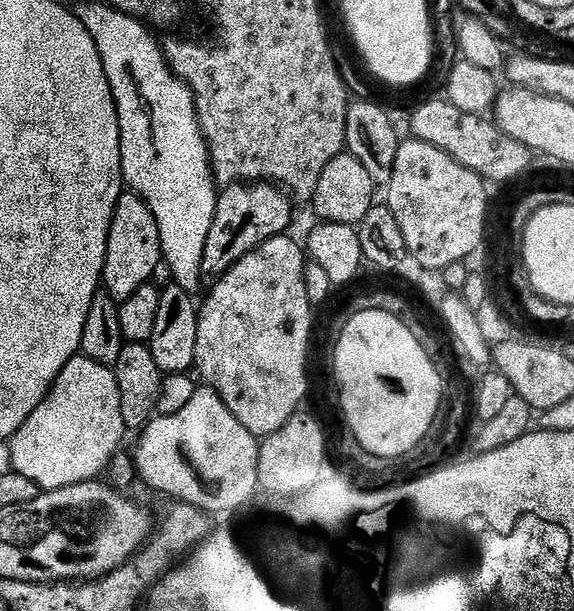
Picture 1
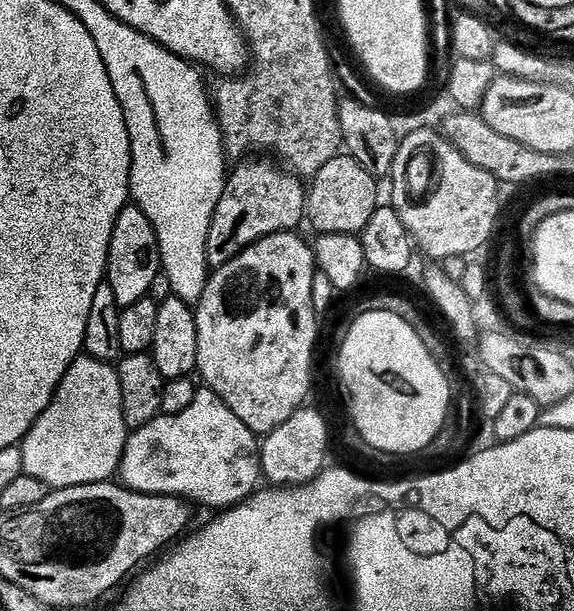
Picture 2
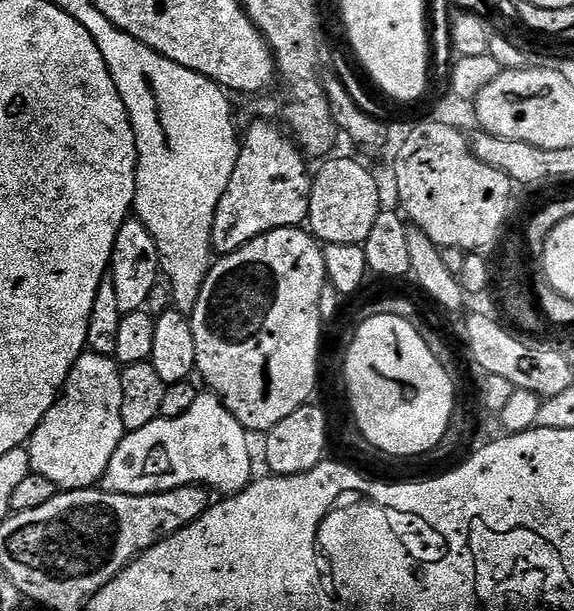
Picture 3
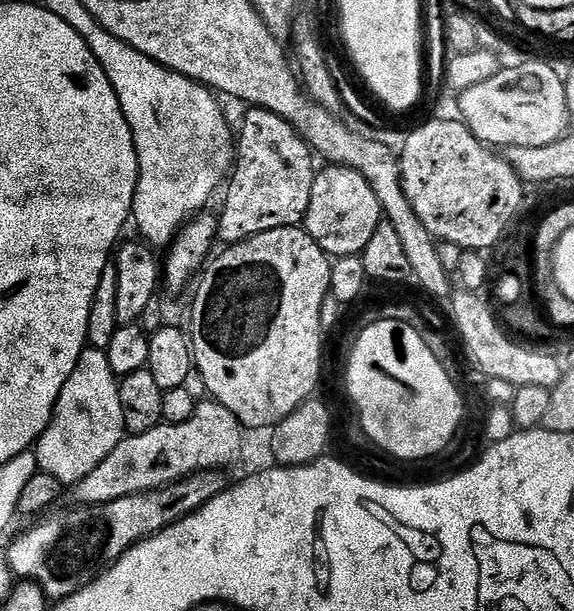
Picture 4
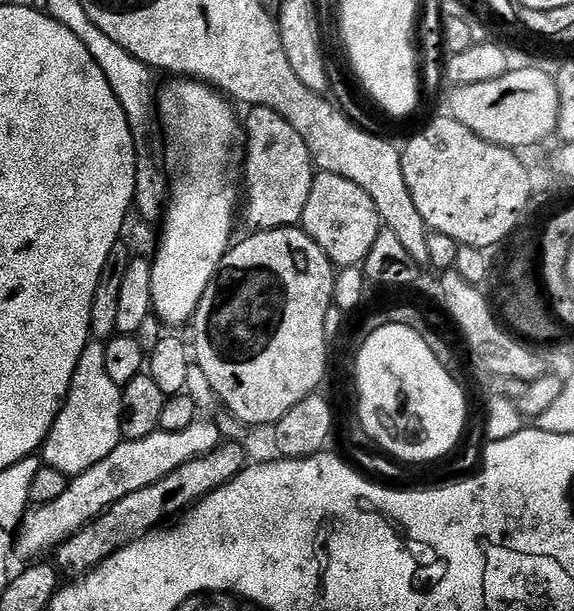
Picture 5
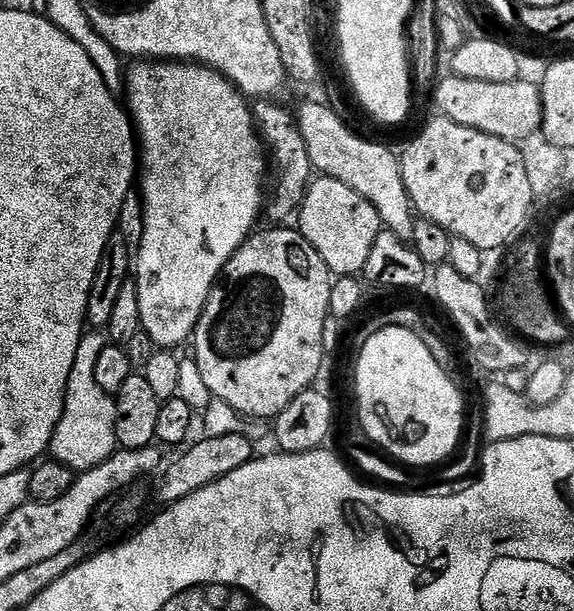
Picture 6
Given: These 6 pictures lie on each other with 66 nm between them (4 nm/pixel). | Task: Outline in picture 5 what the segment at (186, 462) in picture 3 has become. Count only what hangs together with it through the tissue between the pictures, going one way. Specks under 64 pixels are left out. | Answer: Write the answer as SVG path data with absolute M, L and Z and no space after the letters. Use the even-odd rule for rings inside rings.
M204 418L196 419L193 424L186 426L186 430L158 430L141 440L124 440L109 456L102 458L98 466L90 466L90 470L86 470L82 475L71 477L68 489L59 498L54 498L54 502L29 507L19 528L14 532L15 555L17 552L24 562L32 562L43 557L40 556L43 552L51 553L75 532L79 532L85 524L103 514L111 504L117 504L122 498L146 486L154 486L154 482L178 470L178 466L214 450L220 443L222 437L219 426L211 419Z

